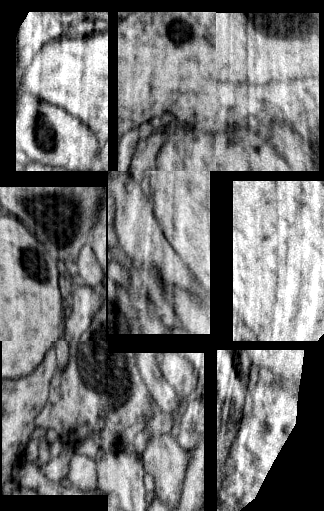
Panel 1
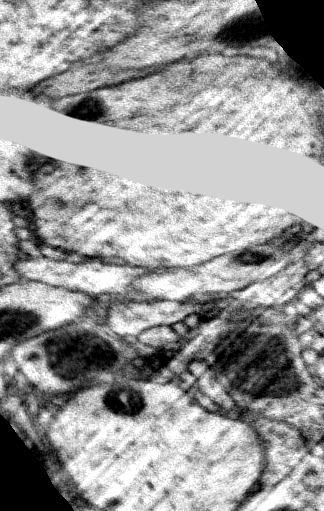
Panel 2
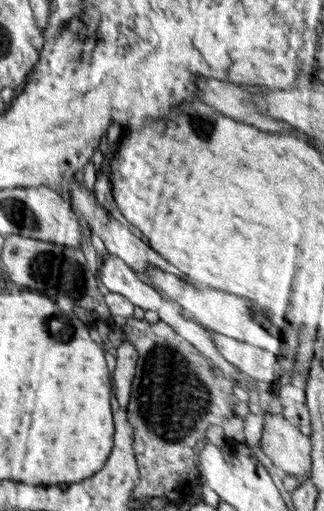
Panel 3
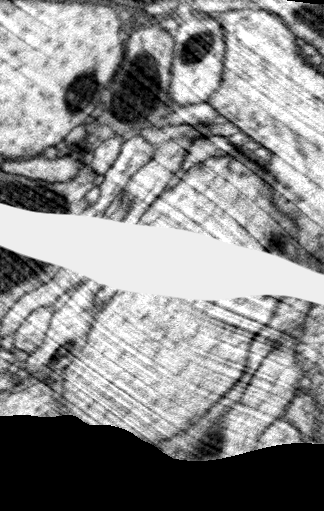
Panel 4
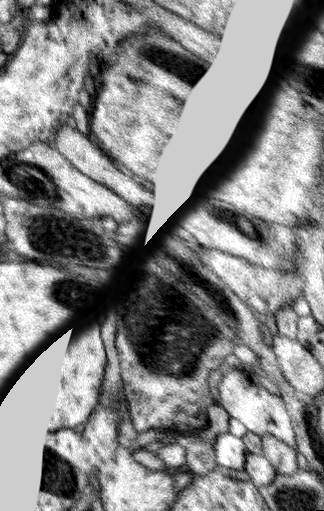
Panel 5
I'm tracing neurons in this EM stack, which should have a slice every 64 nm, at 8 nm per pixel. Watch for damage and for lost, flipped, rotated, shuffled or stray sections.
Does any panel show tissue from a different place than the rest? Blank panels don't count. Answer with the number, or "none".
none

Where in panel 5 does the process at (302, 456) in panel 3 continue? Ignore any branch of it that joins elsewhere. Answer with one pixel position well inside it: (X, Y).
(302, 370)

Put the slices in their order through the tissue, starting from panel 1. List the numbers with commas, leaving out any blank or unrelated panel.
1, 4, 3, 2, 5

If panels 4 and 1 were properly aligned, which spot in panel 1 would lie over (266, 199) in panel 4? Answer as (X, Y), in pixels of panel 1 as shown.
(210, 125)

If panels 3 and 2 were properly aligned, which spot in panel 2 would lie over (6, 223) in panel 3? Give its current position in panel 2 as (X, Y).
(8, 343)

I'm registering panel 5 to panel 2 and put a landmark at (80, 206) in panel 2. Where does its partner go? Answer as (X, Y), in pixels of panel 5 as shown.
(158, 128)

